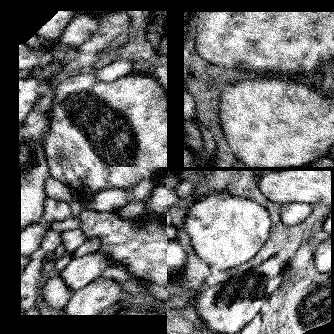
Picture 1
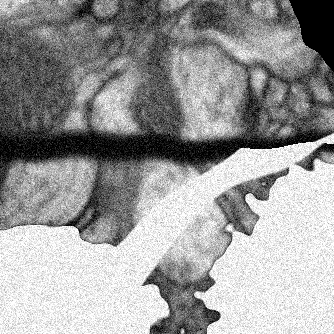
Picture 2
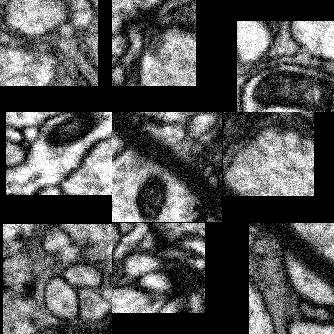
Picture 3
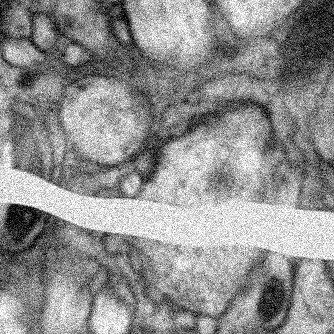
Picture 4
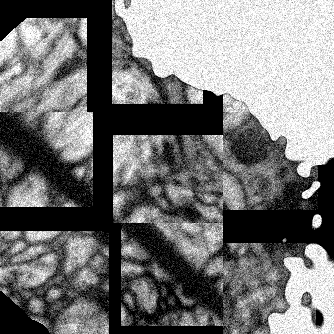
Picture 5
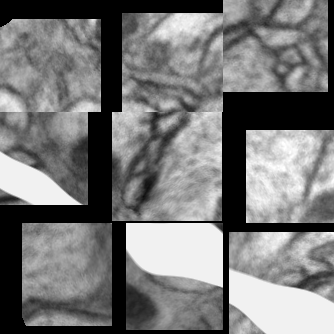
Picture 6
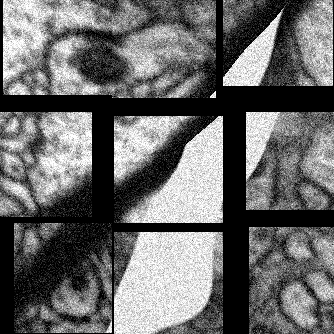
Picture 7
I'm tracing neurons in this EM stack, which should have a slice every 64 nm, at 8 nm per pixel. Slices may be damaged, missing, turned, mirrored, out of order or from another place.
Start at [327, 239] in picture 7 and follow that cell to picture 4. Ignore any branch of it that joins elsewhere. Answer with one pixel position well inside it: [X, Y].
[78, 16]

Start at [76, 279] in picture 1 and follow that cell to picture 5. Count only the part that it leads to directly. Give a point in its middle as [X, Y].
[26, 202]

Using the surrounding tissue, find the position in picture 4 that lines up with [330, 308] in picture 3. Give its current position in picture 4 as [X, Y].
[125, 19]

